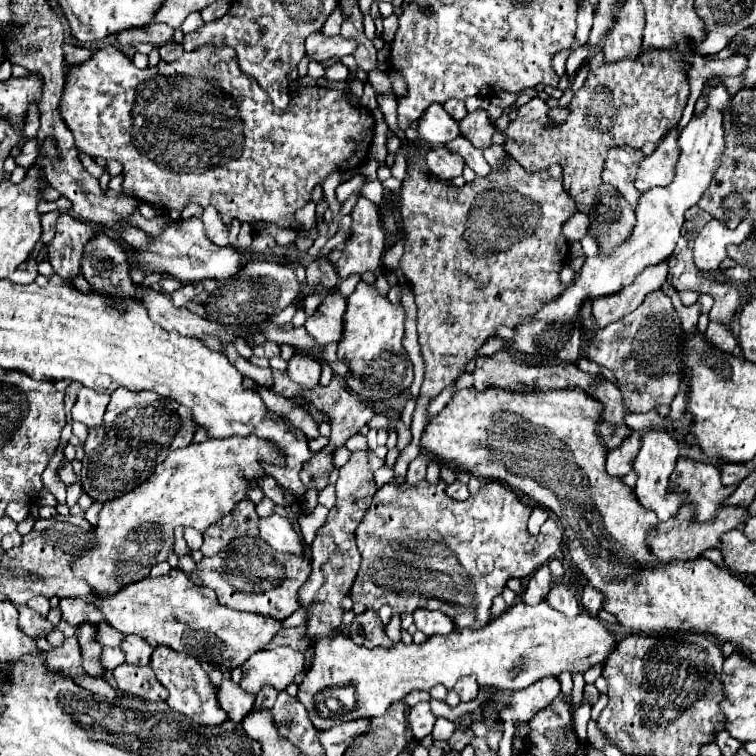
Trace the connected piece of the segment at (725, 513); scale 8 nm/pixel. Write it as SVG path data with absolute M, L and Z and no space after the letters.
M683 503L679 507L679 513L675 513L675 517L671 517L665 523L657 523L657 527L647 535L647 545L649 545L649 551L661 563L667 563L671 559L683 559L683 561L697 559L697 555L701 555L703 551L713 549L713 547L719 545L721 533L725 533L729 529L735 529L735 527L743 527L747 519L749 519L747 509L741 509L741 507L723 507L721 511L717 511L717 515L711 521L697 523L697 521L693 521L693 505Z

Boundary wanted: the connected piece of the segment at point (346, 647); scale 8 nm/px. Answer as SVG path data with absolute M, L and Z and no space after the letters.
M541 601L533 607L515 603L479 631L461 629L459 633L433 635L421 645L397 643L391 649L365 649L355 645L347 635L333 635L317 639L313 649L315 655L303 683L299 685L297 697L305 705L315 729L323 731L327 729L327 723L321 723L325 715L317 713L315 695L327 687L351 685L357 697L355 719L379 717L393 701L399 701L415 689L429 691L435 685L453 689L455 683L465 675L477 675L481 687L489 685L517 691L529 687L541 677L557 677L561 671L583 673L607 659L607 655L615 649L615 637L603 627L599 619L587 613L569 619L553 609L547 601Z

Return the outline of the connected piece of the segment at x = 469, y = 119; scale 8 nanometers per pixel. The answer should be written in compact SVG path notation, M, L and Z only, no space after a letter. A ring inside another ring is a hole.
M487 111L467 113L467 117L459 123L463 137L467 137L477 149L485 149L491 145L493 127L487 121Z

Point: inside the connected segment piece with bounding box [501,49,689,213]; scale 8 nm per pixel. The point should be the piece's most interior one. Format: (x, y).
(625, 102)

